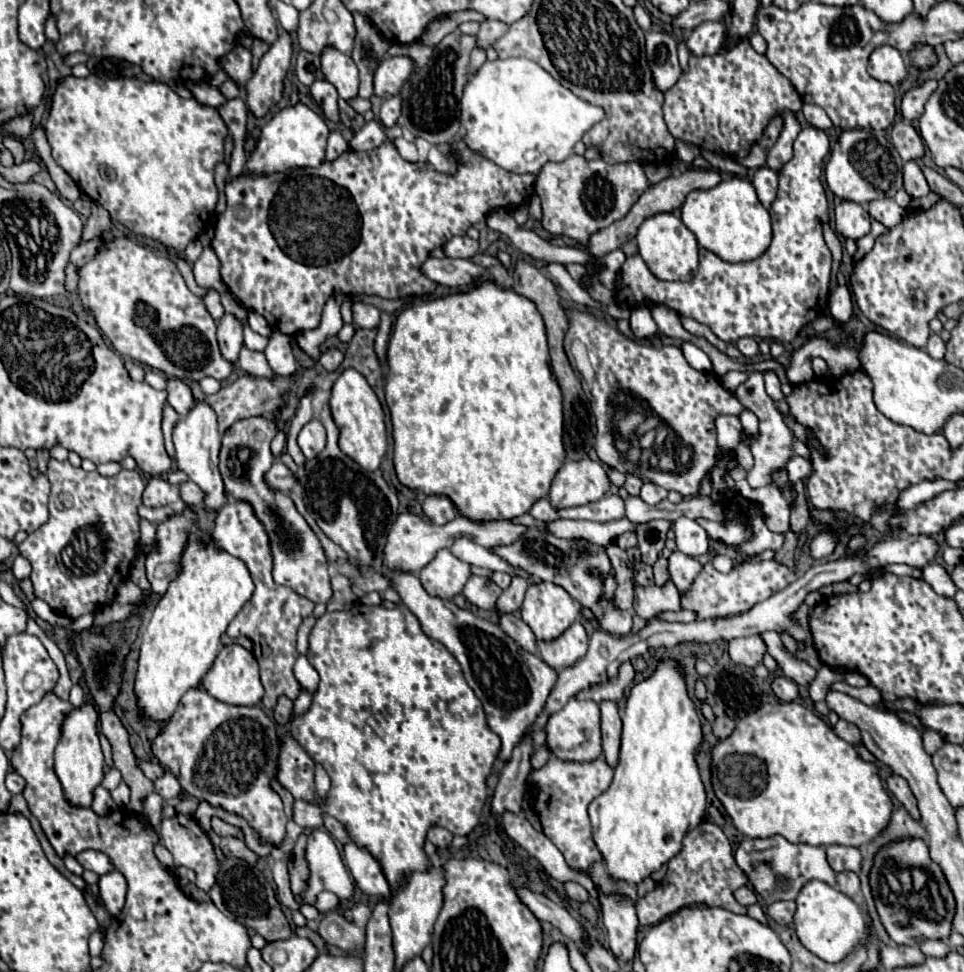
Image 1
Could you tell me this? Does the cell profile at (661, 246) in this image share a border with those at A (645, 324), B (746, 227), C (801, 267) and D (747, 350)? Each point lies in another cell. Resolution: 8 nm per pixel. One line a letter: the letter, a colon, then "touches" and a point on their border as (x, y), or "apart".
A: apart
B: touches (689, 229)
C: touches (671, 280)
D: apart

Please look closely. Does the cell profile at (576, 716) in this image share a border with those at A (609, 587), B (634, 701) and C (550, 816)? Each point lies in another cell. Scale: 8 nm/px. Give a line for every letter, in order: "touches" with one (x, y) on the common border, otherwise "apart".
A: apart
B: apart
C: touches (573, 761)

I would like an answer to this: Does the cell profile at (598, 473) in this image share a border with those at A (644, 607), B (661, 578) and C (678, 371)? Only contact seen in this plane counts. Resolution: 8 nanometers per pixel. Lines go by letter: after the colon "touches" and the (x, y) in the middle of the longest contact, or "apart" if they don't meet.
A: apart
B: apart
C: touches (601, 462)

